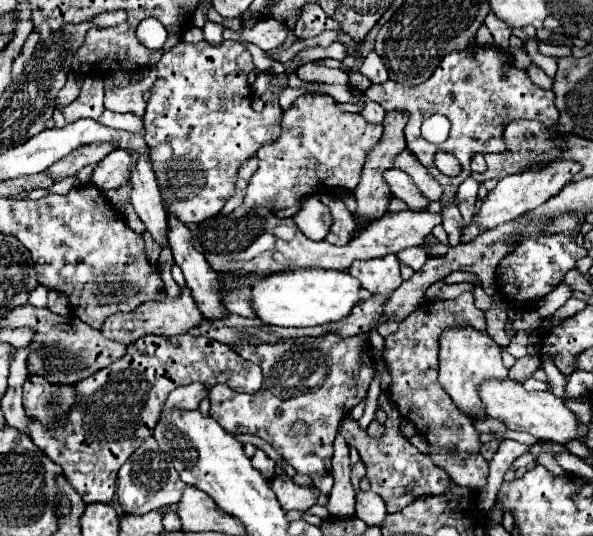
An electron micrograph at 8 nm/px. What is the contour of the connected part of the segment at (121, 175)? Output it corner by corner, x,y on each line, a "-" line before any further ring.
116,149
110,155
106,155
94,169
92,181
98,189
112,189
118,187
122,181
130,179
132,173
132,155
128,151

